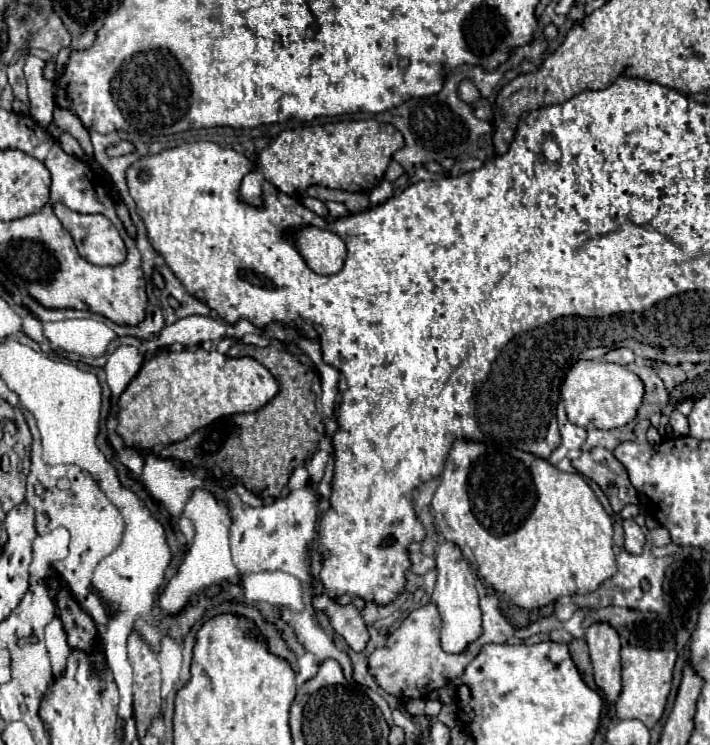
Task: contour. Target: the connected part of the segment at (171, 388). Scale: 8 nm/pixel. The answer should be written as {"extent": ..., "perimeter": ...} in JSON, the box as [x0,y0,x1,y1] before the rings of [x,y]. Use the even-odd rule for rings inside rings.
{"extent":[118,348,278,450],"perimeter":[[[164,348],[144,362],[140,374],[118,400],[118,428],[126,446],[152,450],[156,444],[180,442],[188,434],[212,424],[216,418],[256,412],[278,394],[276,378],[250,356],[228,358],[220,352],[196,348],[190,352]]]}

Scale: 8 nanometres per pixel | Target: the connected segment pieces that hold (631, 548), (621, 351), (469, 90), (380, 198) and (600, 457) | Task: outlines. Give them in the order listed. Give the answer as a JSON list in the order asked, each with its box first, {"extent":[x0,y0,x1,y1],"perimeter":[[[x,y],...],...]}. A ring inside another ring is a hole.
[{"extent":[622,520,644,554],"perimeter":[[[624,520],[622,526],[624,526],[624,532],[626,532],[626,544],[624,544],[624,548],[630,554],[640,554],[642,546],[644,546],[644,532],[640,530],[640,526],[634,520]]]},{"extent":[604,348,636,366],"perimeter":[[[616,348],[616,350],[610,350],[610,352],[604,356],[606,362],[614,362],[614,364],[622,364],[622,366],[632,364],[634,358],[636,358],[636,354],[634,354],[630,348]]]},{"extent":[458,80,480,104],"perimeter":[[[462,80],[458,86],[458,96],[466,102],[466,104],[476,104],[480,100],[480,92],[478,88],[470,82],[470,80]]]},{"extent":[370,180,394,206],"perimeter":[[[382,180],[382,182],[380,182],[380,184],[370,192],[370,202],[372,202],[374,206],[378,206],[378,204],[386,202],[388,198],[392,198],[392,192],[394,192],[392,184],[386,182],[386,180]]]},{"extent":[572,448,638,512],"perimeter":[[[594,448],[594,450],[582,452],[580,458],[572,460],[572,466],[580,474],[592,478],[602,488],[602,492],[608,496],[614,512],[620,512],[626,504],[638,502],[636,490],[628,478],[628,472],[614,458],[614,454],[610,450]]]}]

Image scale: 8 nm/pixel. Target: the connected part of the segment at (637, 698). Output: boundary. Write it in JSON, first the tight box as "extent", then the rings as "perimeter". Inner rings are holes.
{"extent":[616,646,676,728],"perimeter":[[[642,646],[622,648],[622,692],[616,700],[618,718],[636,718],[648,728],[654,728],[662,718],[672,686],[676,651],[672,649],[651,649]]]}

